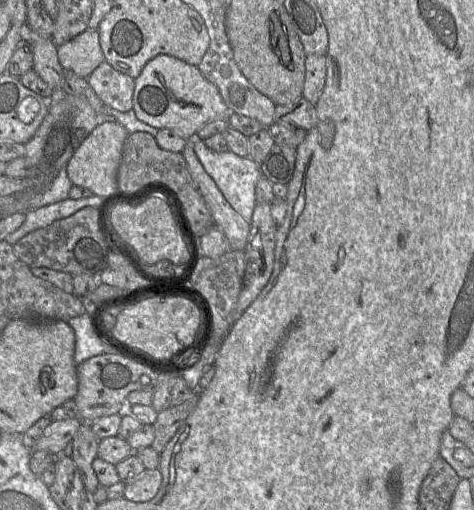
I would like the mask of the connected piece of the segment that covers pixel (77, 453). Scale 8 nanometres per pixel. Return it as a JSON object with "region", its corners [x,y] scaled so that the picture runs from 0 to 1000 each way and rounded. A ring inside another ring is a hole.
{"region":[[[173,827],[148,869],[148,878],[133,888],[148,892],[169,924],[179,961],[192,967],[211,955],[194,916],[194,908],[205,896],[209,865],[194,843],[192,829]]]}

